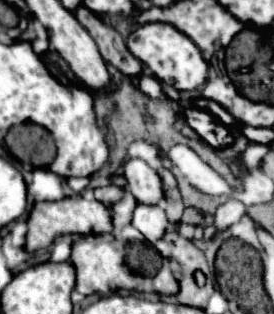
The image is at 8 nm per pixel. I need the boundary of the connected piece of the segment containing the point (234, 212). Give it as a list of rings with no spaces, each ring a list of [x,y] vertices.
[[[227,199],[223,205],[219,205],[215,213],[215,227],[217,231],[227,229],[229,225],[237,223],[243,215],[247,215],[247,207],[237,199]]]

